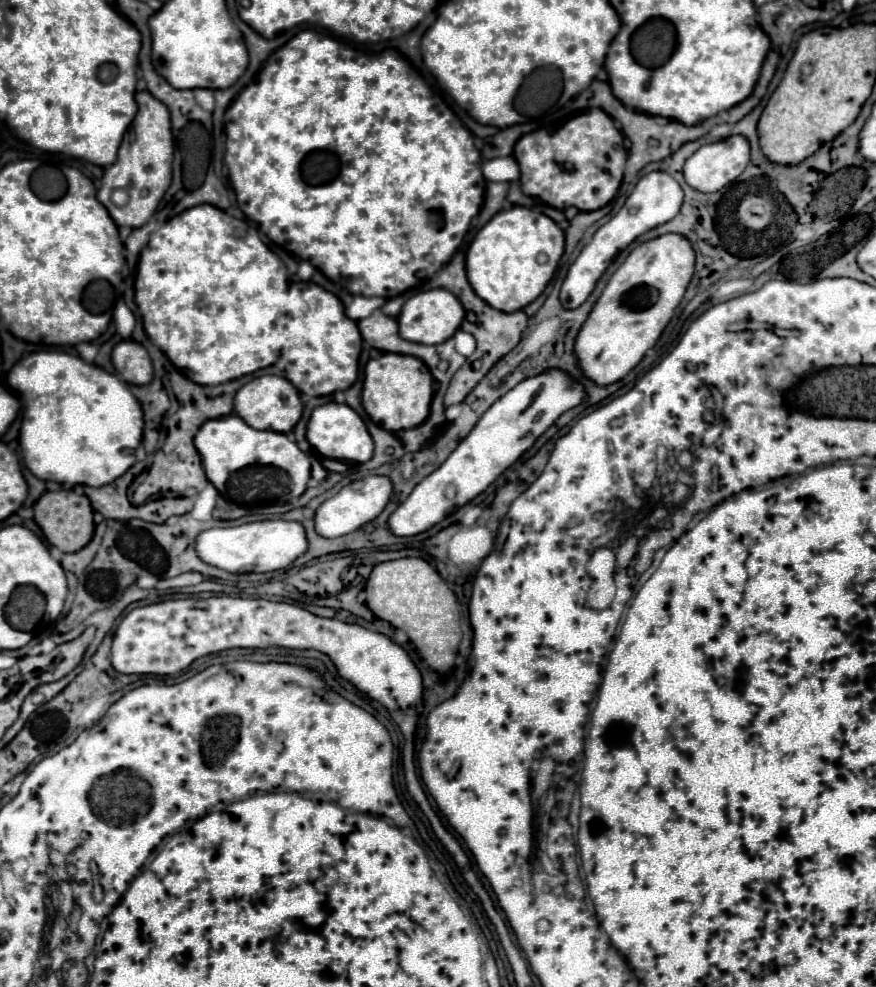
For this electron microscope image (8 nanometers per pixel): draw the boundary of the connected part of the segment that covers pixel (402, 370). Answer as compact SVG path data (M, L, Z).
M384 353L364 366L361 393L362 407L368 417L386 431L402 431L418 427L426 421L432 403L432 375L422 359L412 355Z

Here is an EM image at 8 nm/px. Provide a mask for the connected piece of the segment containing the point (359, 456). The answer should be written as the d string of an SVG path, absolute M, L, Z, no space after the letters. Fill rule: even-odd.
M326 403L316 407L308 421L306 437L308 443L326 459L336 459L344 463L366 463L374 453L374 441L360 415L352 407L340 403Z

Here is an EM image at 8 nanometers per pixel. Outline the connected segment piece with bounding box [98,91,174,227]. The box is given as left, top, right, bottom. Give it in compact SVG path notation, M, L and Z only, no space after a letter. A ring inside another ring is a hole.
M148 91L136 93L136 103L138 103L136 119L124 135L116 163L104 171L102 187L98 189L98 201L108 209L110 217L114 219L118 227L142 227L150 219L150 215L156 211L172 179L174 141L172 141L172 129L170 129L170 113L166 111L166 105L154 99ZM118 187L130 193L130 201L124 207L116 207L110 201L110 193Z

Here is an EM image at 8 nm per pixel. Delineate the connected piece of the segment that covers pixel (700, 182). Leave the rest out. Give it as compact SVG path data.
M732 135L724 141L702 145L692 157L688 157L684 163L684 179L696 191L714 193L714 191L720 191L722 187L726 187L728 183L732 183L746 169L748 161L750 161L748 141L740 135Z

